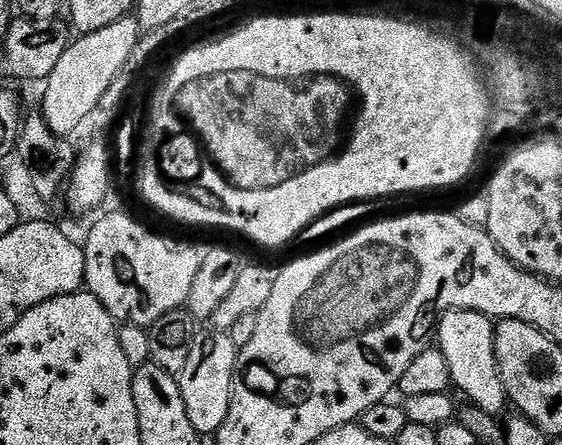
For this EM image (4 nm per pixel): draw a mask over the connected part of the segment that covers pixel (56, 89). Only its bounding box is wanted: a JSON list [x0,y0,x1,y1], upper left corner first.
[42,17,141,137]

